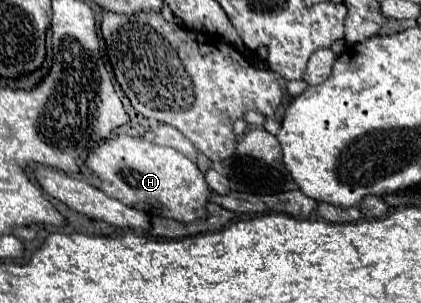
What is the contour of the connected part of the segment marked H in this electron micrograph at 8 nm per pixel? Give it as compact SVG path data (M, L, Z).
M115 135L91 151L85 165L101 181L97 187L99 191L147 215L159 215L179 223L191 223L205 215L211 189L207 187L203 173L191 159L171 147L155 145L143 137Z

